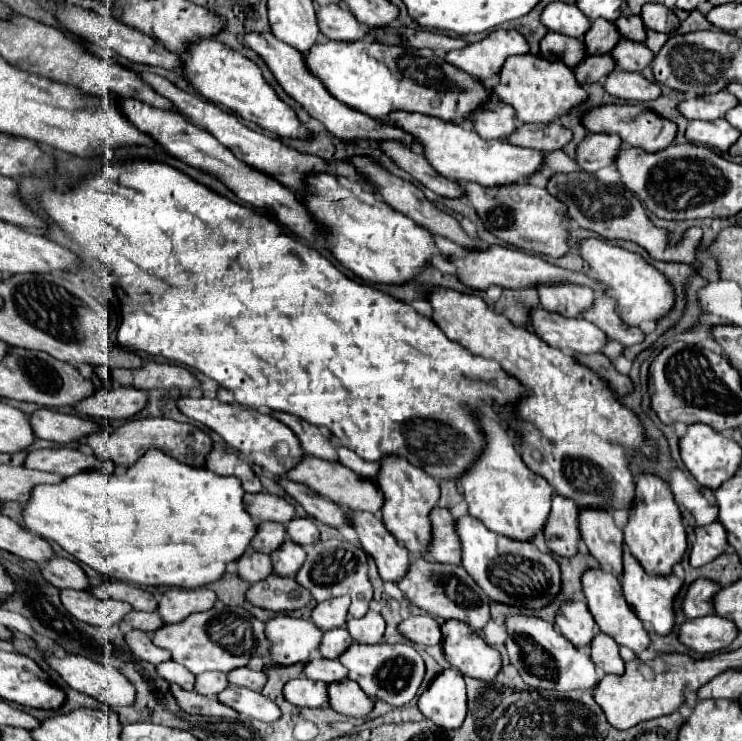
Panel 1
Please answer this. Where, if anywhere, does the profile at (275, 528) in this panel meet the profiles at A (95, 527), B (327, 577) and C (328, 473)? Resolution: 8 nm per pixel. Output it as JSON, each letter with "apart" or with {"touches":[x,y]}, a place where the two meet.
{"A":{"touches":[254,536]},"B":"apart","C":"apart"}

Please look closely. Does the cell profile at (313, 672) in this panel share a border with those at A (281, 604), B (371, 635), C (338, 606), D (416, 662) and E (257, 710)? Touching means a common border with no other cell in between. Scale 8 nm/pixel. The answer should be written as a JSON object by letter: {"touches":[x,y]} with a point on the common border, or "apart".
{"A":"apart","B":"apart","C":"apart","D":{"touches":[344,667]},"E":"apart"}

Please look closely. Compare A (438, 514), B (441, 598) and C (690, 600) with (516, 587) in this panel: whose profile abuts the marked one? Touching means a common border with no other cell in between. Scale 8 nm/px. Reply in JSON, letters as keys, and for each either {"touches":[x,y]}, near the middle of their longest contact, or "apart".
{"A":{"touches":[460,540]},"B":{"touches":[476,582]},"C":"apart"}

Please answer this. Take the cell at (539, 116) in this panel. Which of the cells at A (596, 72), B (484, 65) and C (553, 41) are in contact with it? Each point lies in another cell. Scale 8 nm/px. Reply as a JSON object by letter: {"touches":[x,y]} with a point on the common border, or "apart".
{"A":{"touches":[576,78]},"B":{"touches":[505,63]},"C":{"touches":[557,60]}}

